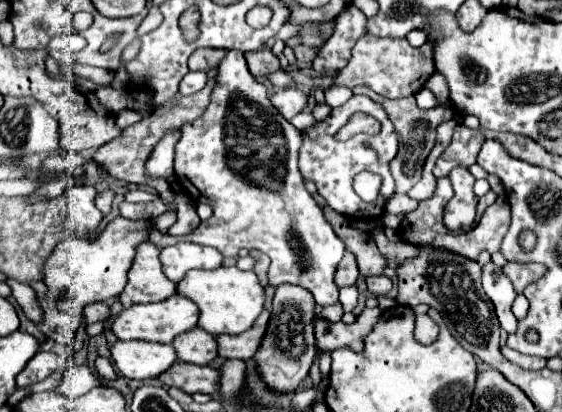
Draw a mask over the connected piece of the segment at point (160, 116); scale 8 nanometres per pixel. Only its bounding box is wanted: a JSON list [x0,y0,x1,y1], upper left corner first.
[93,78,215,232]

